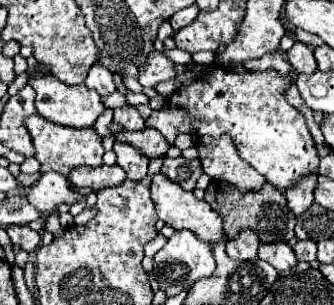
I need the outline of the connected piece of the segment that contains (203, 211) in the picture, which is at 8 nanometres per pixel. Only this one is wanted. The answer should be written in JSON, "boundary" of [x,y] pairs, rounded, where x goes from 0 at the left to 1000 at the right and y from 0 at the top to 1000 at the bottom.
{"boundary":[[[467,567],[467,574],[455,580],[449,633],[455,633],[455,659],[461,659],[461,672],[467,672],[473,711],[479,711],[497,738],[521,744],[527,757],[563,751],[563,757],[587,764],[593,784],[605,784],[605,790],[617,790],[617,797],[629,797],[629,803],[641,803],[653,784],[671,777],[671,751],[665,751],[665,718],[659,718],[659,705],[647,705],[647,692],[641,692],[617,659],[593,659],[575,626],[551,626],[539,607],[527,607],[521,593],[509,593],[497,574]]]}

